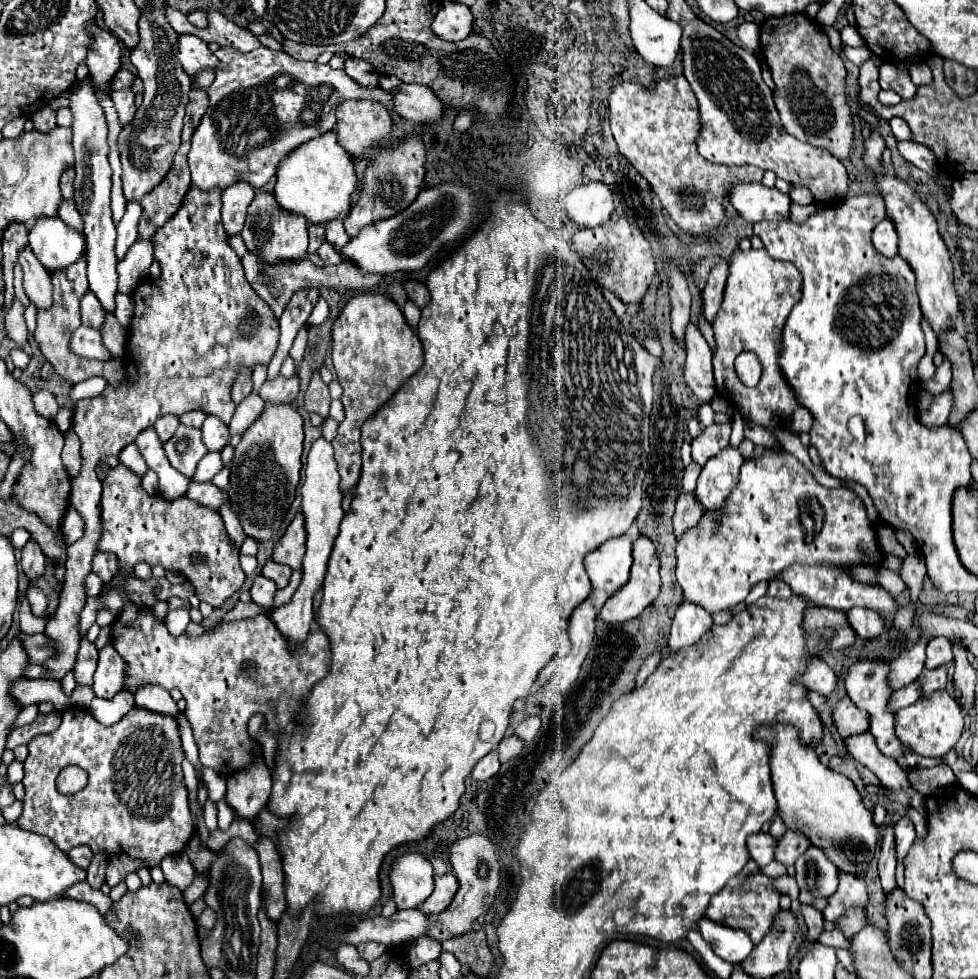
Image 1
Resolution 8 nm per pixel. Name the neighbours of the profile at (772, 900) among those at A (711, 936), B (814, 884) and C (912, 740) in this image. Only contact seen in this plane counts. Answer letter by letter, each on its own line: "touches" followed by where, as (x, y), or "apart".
A: touches (731, 927)
B: apart
C: apart

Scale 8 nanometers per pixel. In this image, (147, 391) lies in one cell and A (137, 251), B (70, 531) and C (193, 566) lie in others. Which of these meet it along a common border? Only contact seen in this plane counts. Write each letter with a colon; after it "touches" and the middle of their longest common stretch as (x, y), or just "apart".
A: touches (154, 249)
B: touches (82, 520)
C: touches (100, 516)

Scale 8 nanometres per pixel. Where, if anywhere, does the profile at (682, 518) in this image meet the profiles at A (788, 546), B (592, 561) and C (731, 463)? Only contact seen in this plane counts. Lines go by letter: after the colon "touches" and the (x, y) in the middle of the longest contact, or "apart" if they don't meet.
A: touches (691, 526)
B: apart
C: touches (699, 501)

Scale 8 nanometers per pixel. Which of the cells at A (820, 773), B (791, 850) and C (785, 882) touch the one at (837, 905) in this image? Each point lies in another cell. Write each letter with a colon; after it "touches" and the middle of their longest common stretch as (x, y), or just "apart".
A: touches (850, 872)
B: apart
C: apart

